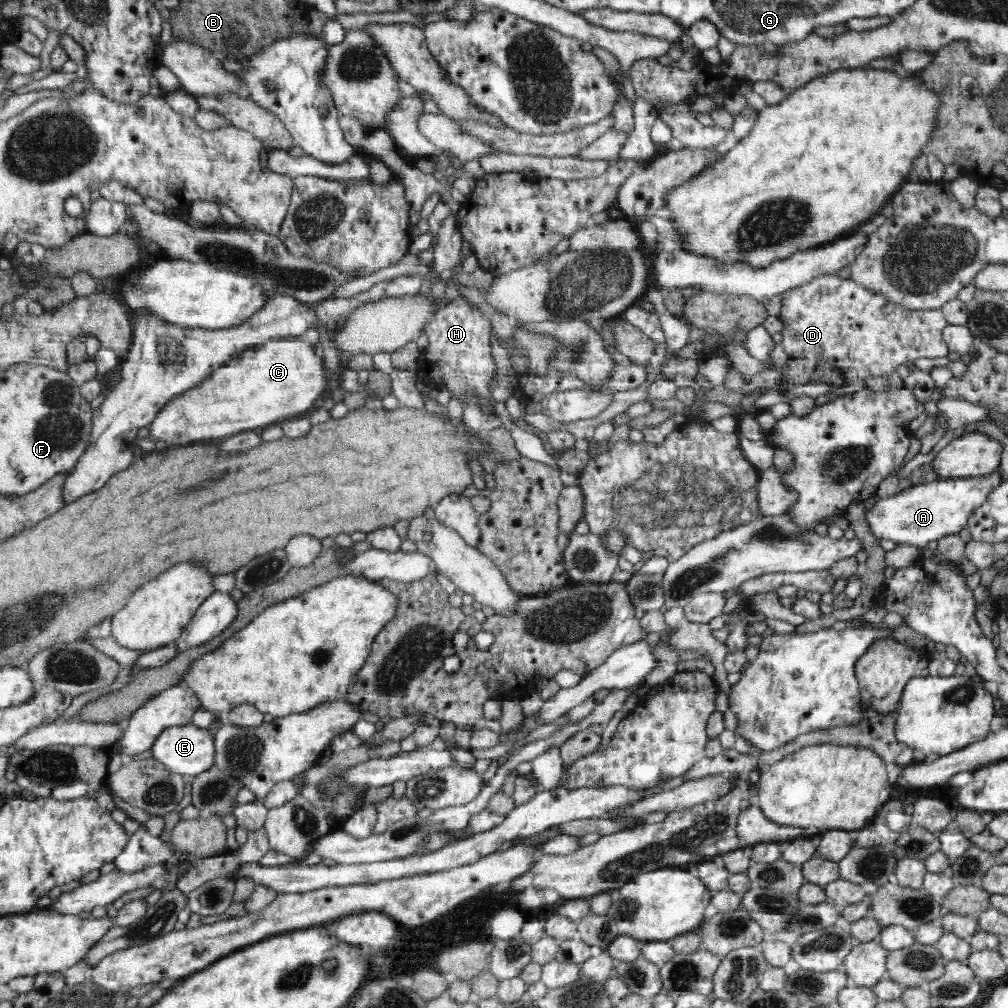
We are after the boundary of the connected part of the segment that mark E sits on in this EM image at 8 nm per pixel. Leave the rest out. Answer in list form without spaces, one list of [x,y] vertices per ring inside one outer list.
[[[192,723],[165,728],[153,741],[152,754],[168,771],[180,775],[198,776],[216,766],[212,733]]]

